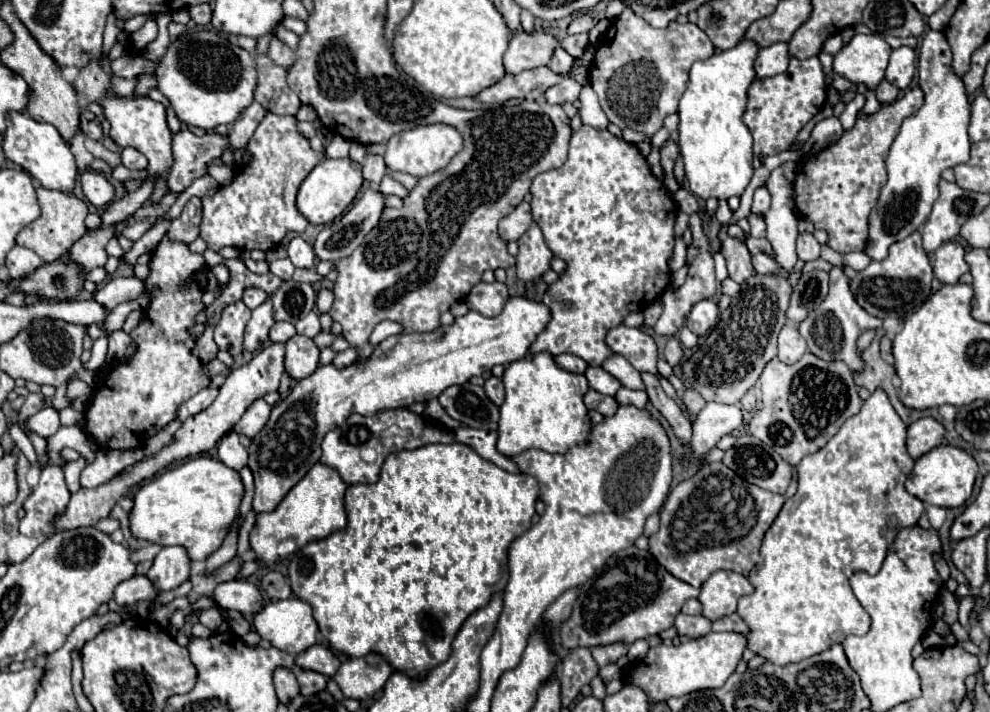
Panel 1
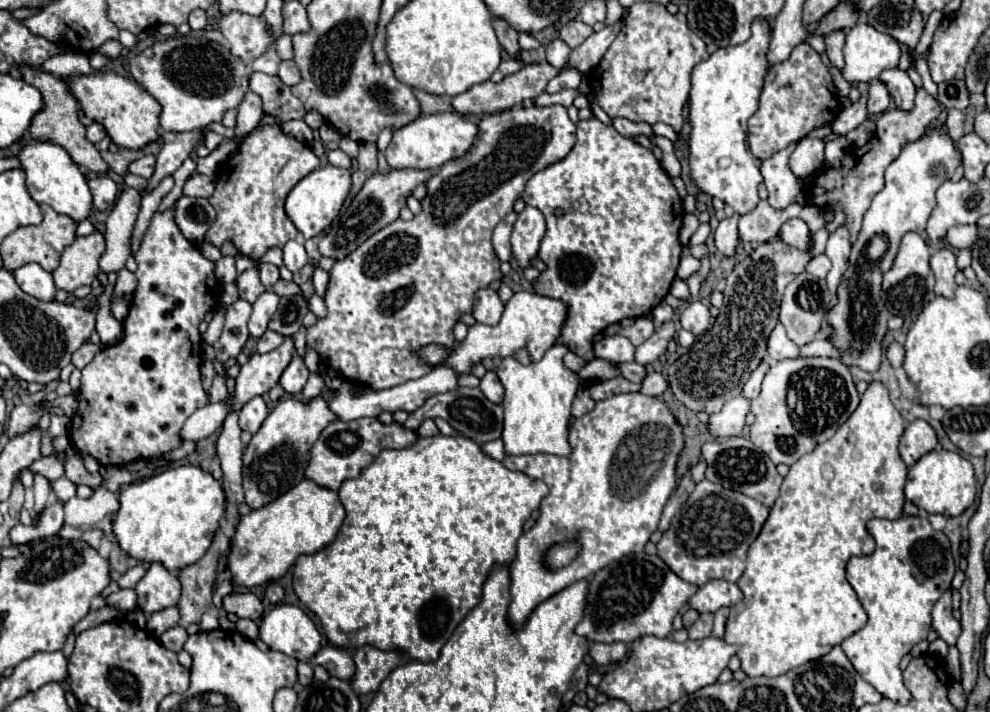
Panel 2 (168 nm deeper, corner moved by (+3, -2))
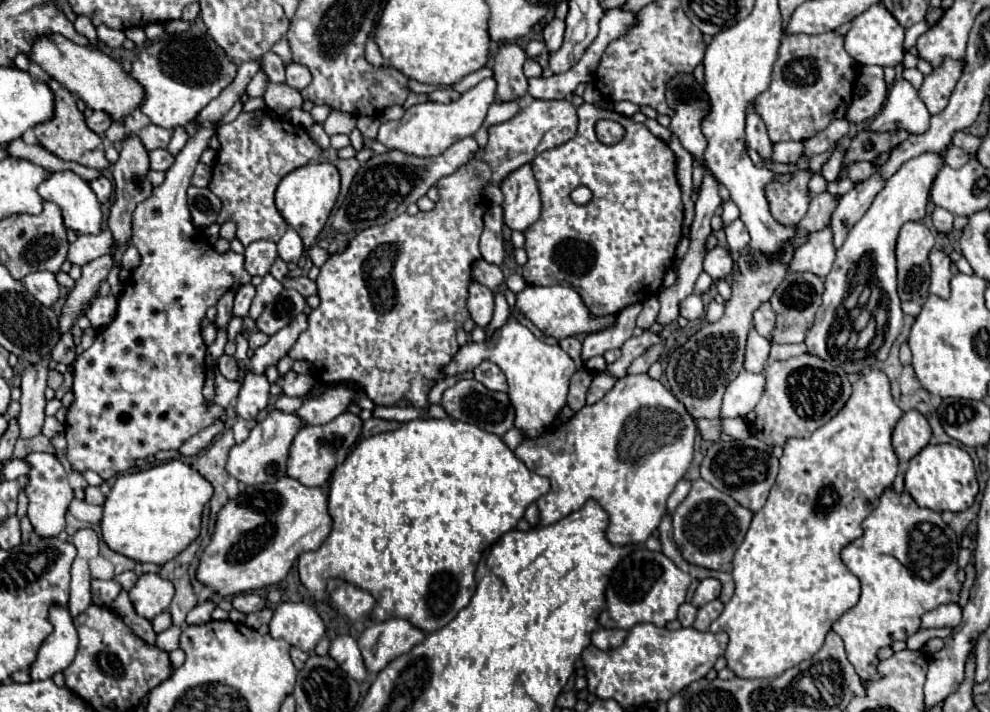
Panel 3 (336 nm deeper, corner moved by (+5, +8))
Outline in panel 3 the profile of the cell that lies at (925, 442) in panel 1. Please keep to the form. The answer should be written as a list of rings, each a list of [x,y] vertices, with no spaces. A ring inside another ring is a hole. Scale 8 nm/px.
[[[906,411],[892,431],[892,447],[902,463],[908,463],[930,441],[932,429],[922,413]]]

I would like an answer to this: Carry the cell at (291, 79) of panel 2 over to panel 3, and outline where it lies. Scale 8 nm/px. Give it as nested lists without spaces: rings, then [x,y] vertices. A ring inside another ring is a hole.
[[[290,63],[286,67],[286,83],[296,89],[296,91],[302,91],[304,87],[308,87],[312,81],[312,73],[304,67],[304,65],[298,65],[298,63]]]

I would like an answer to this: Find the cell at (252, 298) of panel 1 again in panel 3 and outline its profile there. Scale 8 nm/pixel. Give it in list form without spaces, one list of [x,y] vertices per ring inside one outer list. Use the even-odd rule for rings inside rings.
[[[254,241],[246,247],[246,271],[252,277],[264,277],[270,269],[272,263],[276,261],[276,243],[274,241]]]

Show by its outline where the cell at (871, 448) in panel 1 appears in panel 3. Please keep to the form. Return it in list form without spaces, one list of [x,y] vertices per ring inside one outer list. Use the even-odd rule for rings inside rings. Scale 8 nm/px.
[[[872,369],[870,373],[864,373],[860,375],[860,379],[852,385],[852,395],[850,399],[846,401],[846,405],[842,407],[842,411],[830,419],[826,425],[822,425],[820,429],[816,429],[812,433],[812,437],[808,439],[788,439],[786,445],[784,445],[784,455],[780,457],[780,473],[776,477],[776,483],[768,495],[768,501],[766,505],[754,515],[752,523],[750,523],[750,529],[742,541],[742,545],[738,547],[736,555],[734,555],[734,571],[732,571],[732,577],[734,577],[734,583],[736,583],[736,589],[734,589],[734,595],[732,599],[726,603],[724,611],[720,613],[718,619],[712,621],[710,625],[710,631],[712,633],[718,633],[718,631],[724,631],[730,641],[728,641],[728,647],[726,647],[726,667],[734,671],[736,677],[740,679],[758,679],[758,677],[780,677],[786,669],[798,665],[800,661],[806,661],[810,659],[824,643],[824,637],[826,633],[830,631],[832,623],[844,613],[848,611],[850,607],[854,607],[860,599],[860,581],[856,579],[856,575],[852,575],[846,565],[842,563],[840,559],[840,551],[842,547],[846,547],[848,543],[852,543],[854,539],[858,539],[864,531],[862,531],[862,521],[870,515],[872,507],[876,507],[880,495],[892,487],[892,481],[898,473],[898,457],[892,449],[892,441],[890,441],[890,435],[892,435],[892,429],[894,425],[898,423],[898,419],[902,417],[902,409],[894,403],[892,399],[892,393],[890,393],[890,381],[888,377],[884,375],[884,371],[880,369]]]

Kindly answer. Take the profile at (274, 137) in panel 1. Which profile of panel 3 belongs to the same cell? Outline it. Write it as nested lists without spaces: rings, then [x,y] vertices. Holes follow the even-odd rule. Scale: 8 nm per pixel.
[[[242,111],[236,121],[220,125],[216,137],[220,141],[220,149],[212,165],[212,181],[208,189],[222,201],[218,223],[234,221],[238,227],[236,237],[244,247],[258,239],[274,243],[280,241],[288,225],[274,205],[274,191],[282,177],[310,161],[316,161],[322,149],[312,141],[306,129],[294,125],[286,127],[278,117],[264,117],[258,125],[258,111]]]

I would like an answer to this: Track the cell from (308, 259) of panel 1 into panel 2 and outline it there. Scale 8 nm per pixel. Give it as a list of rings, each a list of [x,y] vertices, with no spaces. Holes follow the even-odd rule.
[[[288,241],[288,243],[284,245],[284,265],[286,265],[292,273],[300,271],[308,261],[310,261],[310,259],[308,259],[306,249],[304,249],[302,243],[298,243],[298,241]]]

